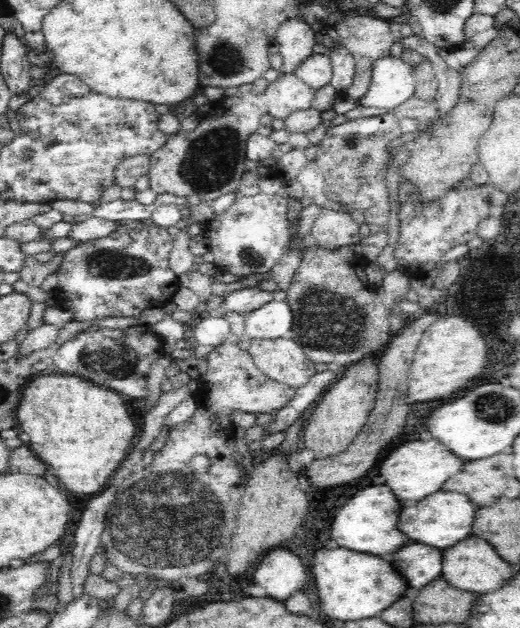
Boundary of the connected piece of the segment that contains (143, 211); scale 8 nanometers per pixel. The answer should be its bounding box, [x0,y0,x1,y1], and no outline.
[93,198,156,221]

